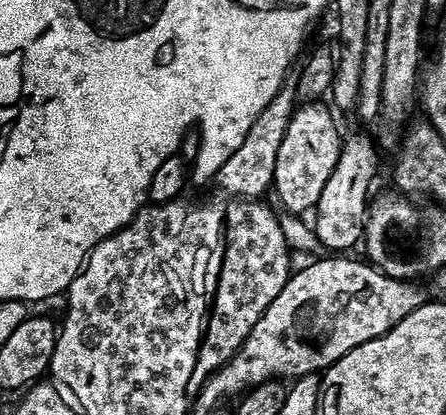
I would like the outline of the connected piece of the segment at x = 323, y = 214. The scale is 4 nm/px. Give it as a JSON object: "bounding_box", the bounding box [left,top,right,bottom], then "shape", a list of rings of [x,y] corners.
{"bounding_box":[311,132,379,251],"shape":[[[368,132],[353,133],[350,137],[346,136],[342,140],[339,163],[335,163],[335,171],[331,171],[331,176],[327,178],[327,184],[319,194],[317,207],[311,213],[313,233],[325,251],[349,251],[352,245],[360,246],[362,244],[365,236],[365,218],[369,216],[371,204],[369,188],[373,185],[373,175],[377,171],[377,153],[379,154],[378,146]]]}

